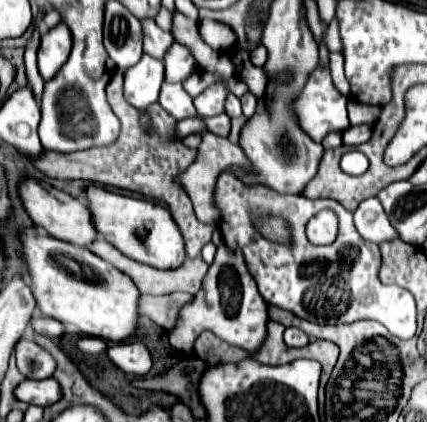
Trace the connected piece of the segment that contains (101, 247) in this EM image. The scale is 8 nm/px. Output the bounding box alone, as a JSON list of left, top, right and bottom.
[88,238,208,294]

